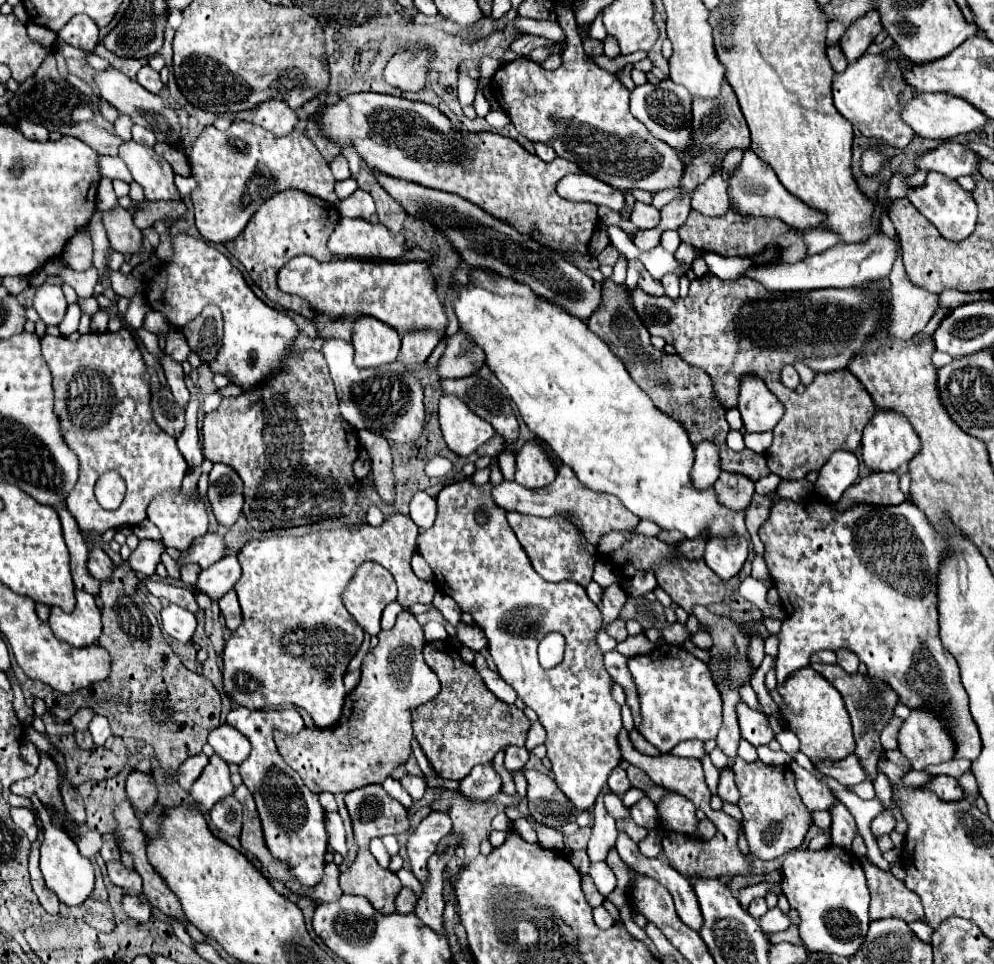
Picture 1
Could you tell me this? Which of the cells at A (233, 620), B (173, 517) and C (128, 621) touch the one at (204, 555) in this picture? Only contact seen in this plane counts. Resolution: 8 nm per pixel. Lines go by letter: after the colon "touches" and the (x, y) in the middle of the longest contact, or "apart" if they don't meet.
A: apart
B: touches (193, 540)
C: apart

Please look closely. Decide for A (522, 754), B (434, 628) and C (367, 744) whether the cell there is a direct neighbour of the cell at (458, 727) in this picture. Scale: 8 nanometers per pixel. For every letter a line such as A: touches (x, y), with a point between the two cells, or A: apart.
A: touches (515, 745)
B: touches (437, 640)
C: touches (430, 699)

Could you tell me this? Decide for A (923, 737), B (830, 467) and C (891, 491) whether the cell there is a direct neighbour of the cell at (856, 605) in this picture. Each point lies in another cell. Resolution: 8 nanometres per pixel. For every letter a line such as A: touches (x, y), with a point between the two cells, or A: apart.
A: touches (944, 724)
B: touches (823, 499)
C: touches (867, 503)

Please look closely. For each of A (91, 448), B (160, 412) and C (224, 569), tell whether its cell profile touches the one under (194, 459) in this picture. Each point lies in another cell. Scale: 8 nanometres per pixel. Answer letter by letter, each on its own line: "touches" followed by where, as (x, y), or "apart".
A: touches (180, 452)
B: touches (184, 422)
C: apart

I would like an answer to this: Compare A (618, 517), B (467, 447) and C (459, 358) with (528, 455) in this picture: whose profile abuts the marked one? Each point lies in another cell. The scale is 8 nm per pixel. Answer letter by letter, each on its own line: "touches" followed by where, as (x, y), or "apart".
A: touches (538, 487)
B: apart
C: apart

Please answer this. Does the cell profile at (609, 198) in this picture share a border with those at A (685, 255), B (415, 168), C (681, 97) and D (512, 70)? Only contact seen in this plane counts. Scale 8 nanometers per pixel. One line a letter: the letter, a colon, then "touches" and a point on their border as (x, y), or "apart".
A: apart
B: touches (570, 199)
C: apart
D: touches (603, 181)

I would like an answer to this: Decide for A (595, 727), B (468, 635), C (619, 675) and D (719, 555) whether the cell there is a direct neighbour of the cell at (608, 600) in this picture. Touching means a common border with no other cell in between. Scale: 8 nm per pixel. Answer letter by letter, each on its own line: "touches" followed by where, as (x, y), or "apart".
A: touches (602, 615)
B: apart
C: apart
D: apart

